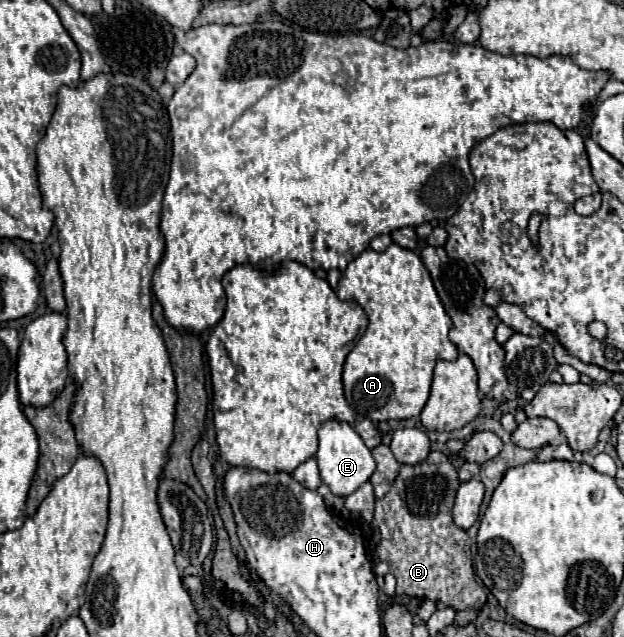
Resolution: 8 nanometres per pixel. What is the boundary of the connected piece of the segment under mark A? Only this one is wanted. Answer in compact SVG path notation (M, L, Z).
M390 244L386 252L374 252L368 248L346 266L336 294L340 300L356 300L368 314L368 328L344 362L342 382L350 408L358 416L366 416L372 422L406 420L418 416L430 394L434 364L438 360L458 358L456 346L448 340L452 320L434 290L430 272L426 270L424 262L412 250L406 250L398 244Z

